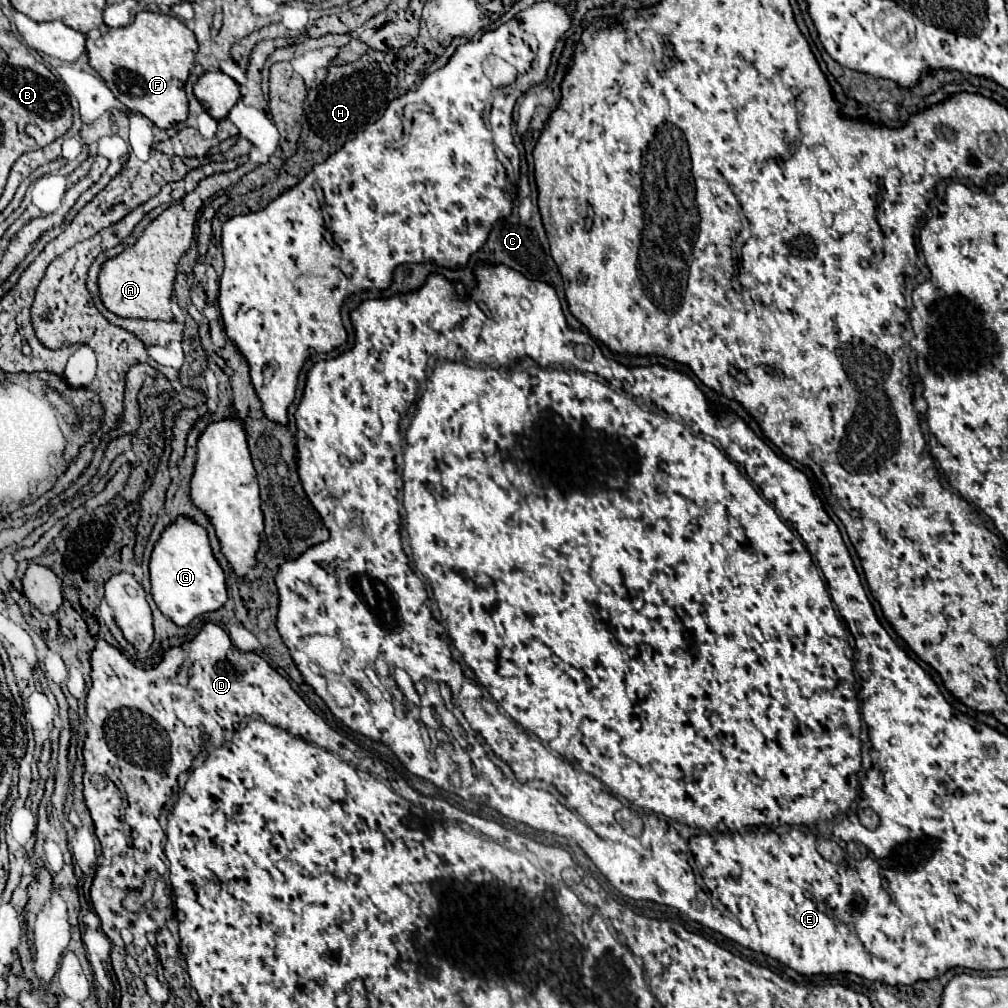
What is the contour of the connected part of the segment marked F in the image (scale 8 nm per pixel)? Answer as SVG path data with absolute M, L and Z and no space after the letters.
M139 12L135 20L123 28L113 28L107 34L99 38L87 38L85 42L87 58L91 68L103 78L107 88L115 94L115 98L131 112L147 116L157 128L169 130L177 126L179 122L187 120L187 96L185 96L185 82L189 78L189 70L195 64L197 54L197 42L195 34L177 18L165 16L165 14L153 14L153 12Z

